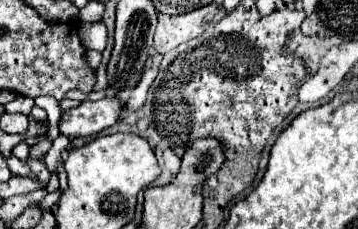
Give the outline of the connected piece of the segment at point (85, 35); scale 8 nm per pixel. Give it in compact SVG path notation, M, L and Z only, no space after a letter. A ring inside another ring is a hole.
M80 22L78 24L80 38L84 42L84 48L92 48L102 52L106 46L106 26L102 22Z

